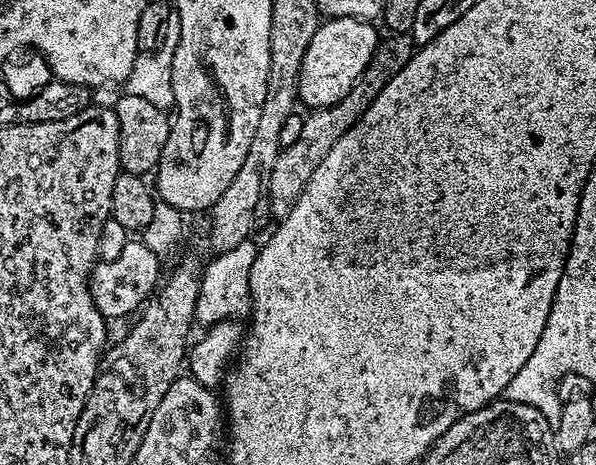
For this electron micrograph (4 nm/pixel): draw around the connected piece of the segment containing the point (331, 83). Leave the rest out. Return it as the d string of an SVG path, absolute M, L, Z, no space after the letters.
M352 17L327 18L319 22L316 37L308 41L308 53L304 53L304 61L300 65L300 77L298 78L298 97L303 104L307 103L307 108L317 109L336 105L344 97L348 97L348 93L354 88L356 81L364 73L364 69L368 69L378 48L380 34L378 35L374 26L375 24L369 19L353 19Z

